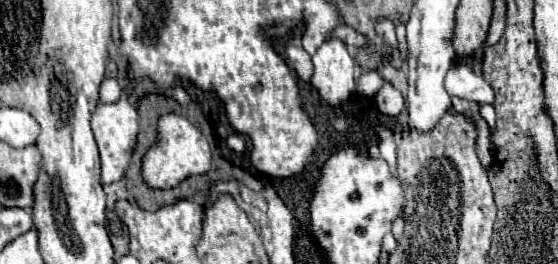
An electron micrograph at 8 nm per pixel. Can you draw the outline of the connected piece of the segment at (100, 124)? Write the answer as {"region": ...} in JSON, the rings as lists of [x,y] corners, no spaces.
{"region":[[[124,93],[118,103],[110,103],[110,105],[100,103],[96,107],[94,117],[92,117],[92,131],[94,131],[96,143],[100,149],[100,159],[102,159],[102,183],[114,183],[122,179],[128,167],[128,161],[132,157],[134,145],[136,145],[134,125],[138,125],[138,115],[136,115],[134,105],[128,105],[128,99]]]}

